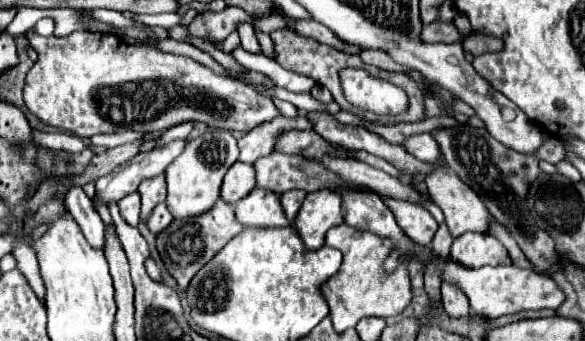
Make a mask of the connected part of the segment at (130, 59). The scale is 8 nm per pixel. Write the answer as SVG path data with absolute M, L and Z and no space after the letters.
M30 28L26 38L38 52L38 60L30 68L24 86L28 112L40 122L80 138L120 130L168 130L186 120L248 132L278 116L270 98L214 74L188 56L126 44L114 34L100 32L72 32L64 38L44 38Z

